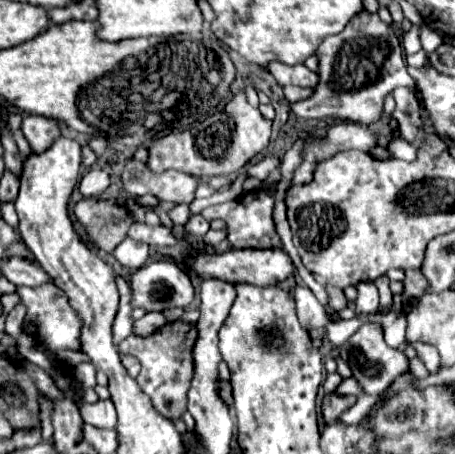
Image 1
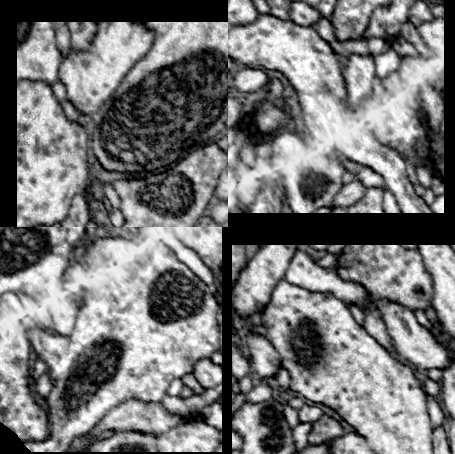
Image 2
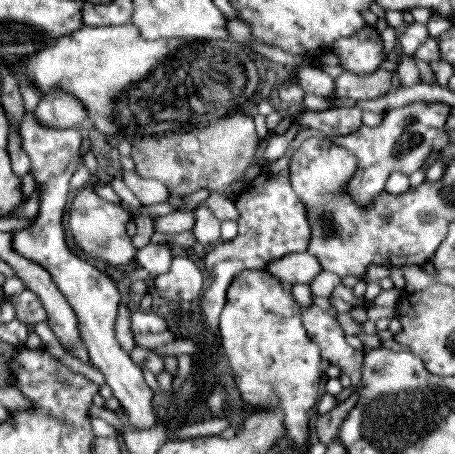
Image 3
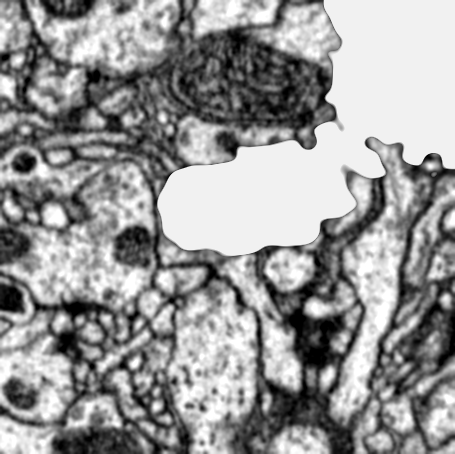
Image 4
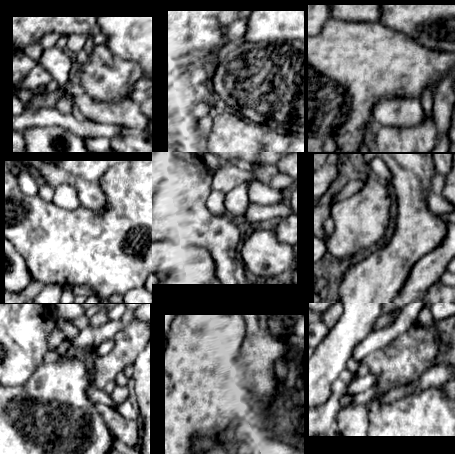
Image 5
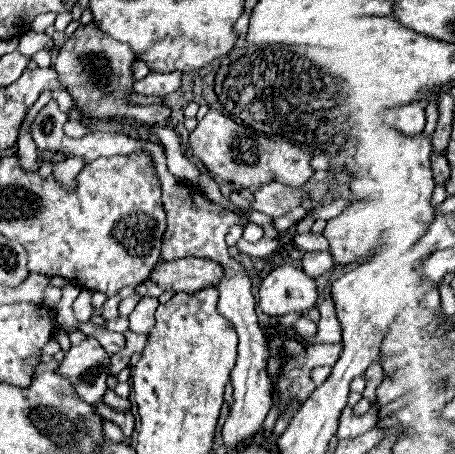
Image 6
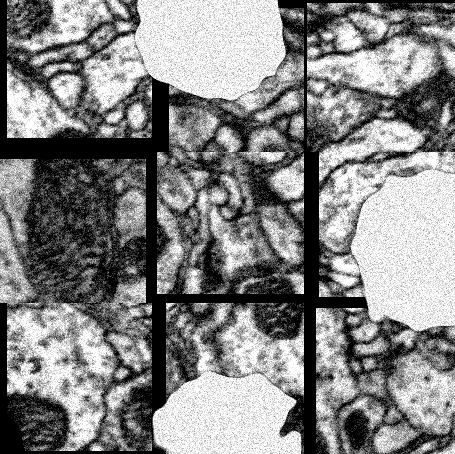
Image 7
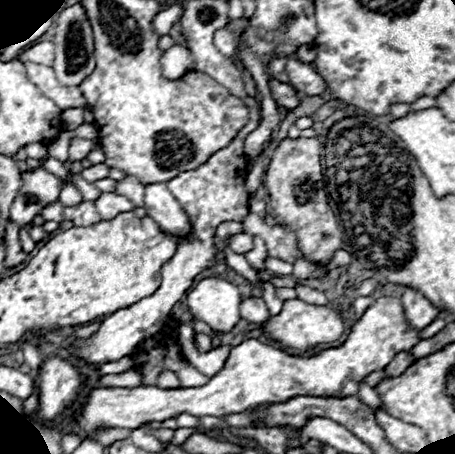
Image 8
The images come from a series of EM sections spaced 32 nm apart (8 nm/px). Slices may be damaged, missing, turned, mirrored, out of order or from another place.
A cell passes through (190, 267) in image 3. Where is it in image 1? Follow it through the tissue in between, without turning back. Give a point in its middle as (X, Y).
(161, 285)

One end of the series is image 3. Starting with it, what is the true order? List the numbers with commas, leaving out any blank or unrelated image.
3, 5, 4, 8, 6, 7, 1, 2

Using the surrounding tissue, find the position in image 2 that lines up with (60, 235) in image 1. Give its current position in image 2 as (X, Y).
(309, 82)

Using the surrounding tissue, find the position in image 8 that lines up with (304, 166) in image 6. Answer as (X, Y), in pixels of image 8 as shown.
(327, 246)

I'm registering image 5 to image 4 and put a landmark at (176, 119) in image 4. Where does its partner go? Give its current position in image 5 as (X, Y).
(215, 113)

